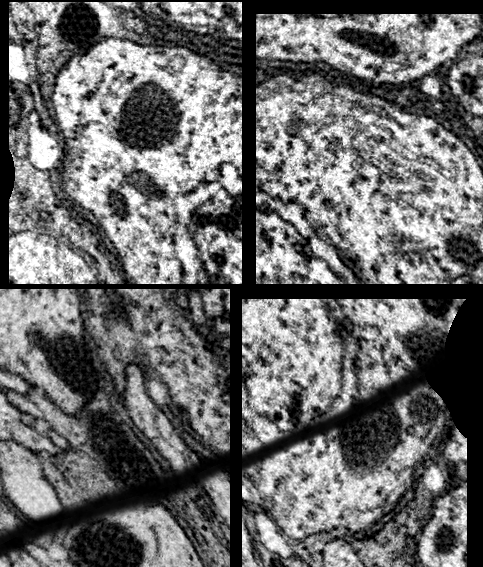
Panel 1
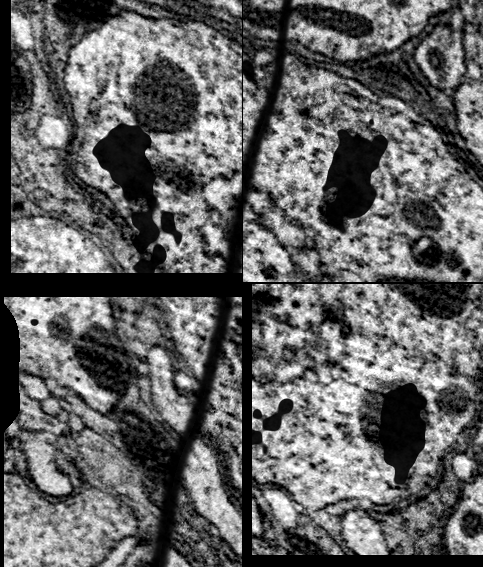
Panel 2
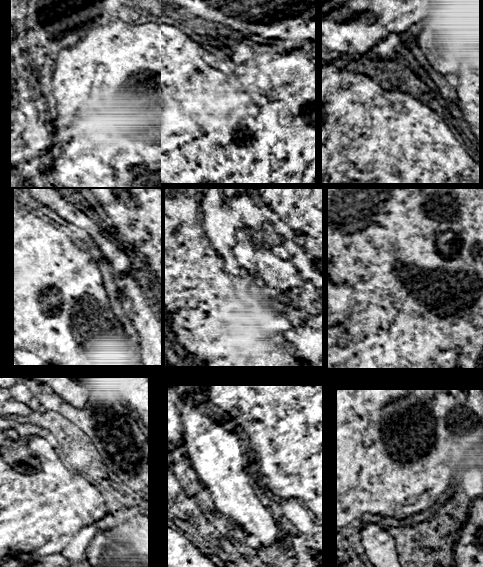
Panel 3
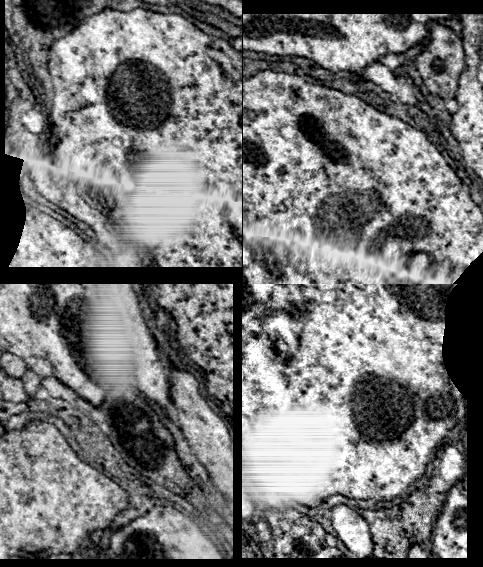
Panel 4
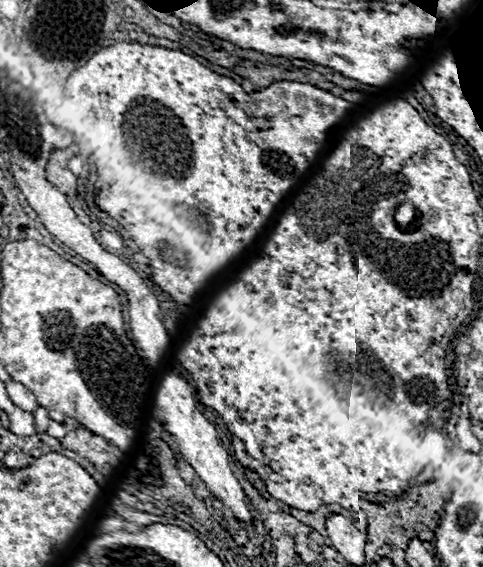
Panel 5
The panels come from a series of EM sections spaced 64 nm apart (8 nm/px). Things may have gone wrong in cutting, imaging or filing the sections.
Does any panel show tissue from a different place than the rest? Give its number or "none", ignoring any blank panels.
none

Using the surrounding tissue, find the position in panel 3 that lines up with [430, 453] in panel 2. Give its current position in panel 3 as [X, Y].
[440, 471]

